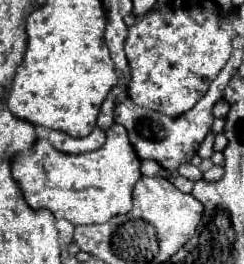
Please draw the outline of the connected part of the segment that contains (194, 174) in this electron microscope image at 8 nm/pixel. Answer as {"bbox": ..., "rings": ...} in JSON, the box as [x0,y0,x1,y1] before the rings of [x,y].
{"bbox":[179,162,203,180],"rings":[[[185,162],[185,164],[181,164],[179,166],[179,174],[183,174],[187,180],[201,180],[201,176],[203,176],[203,172],[201,172],[201,168],[199,166],[195,166],[195,164],[191,164],[191,162]]]}

